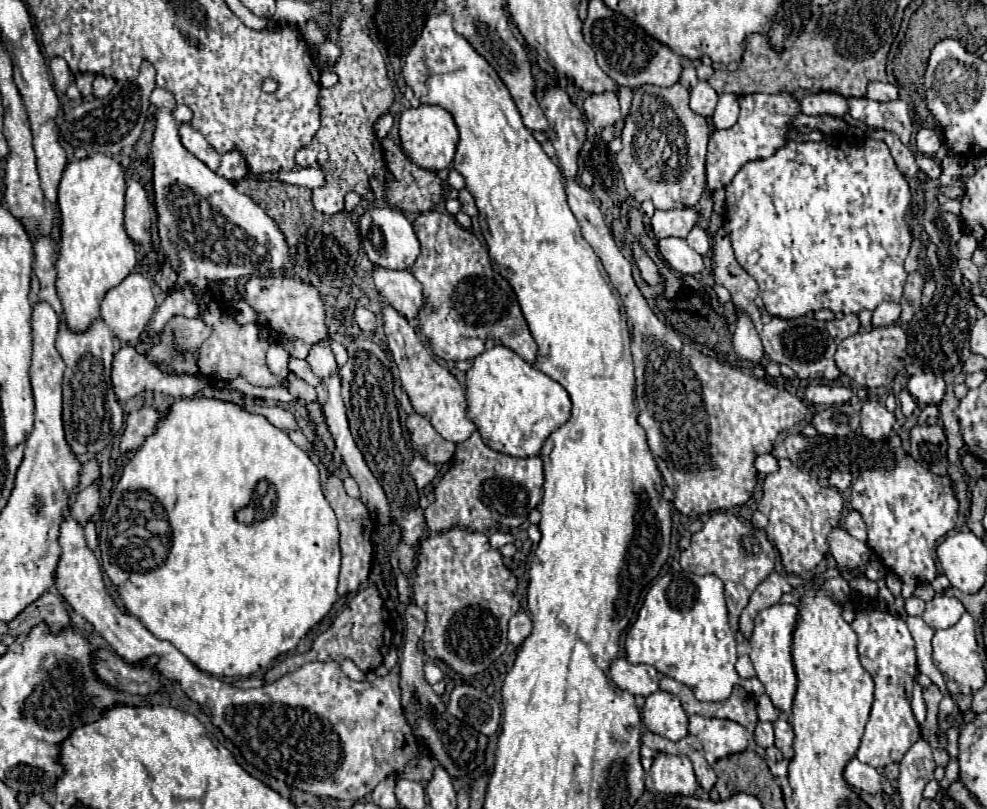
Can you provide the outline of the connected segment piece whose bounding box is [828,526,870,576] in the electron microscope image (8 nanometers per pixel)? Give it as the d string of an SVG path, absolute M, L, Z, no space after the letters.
M836 526L834 530L830 530L828 546L830 546L830 552L832 552L836 564L850 570L852 576L858 576L856 568L864 566L870 560L868 544L858 542L842 526Z

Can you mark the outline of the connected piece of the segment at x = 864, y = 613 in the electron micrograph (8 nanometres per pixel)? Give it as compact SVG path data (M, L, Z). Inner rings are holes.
M862 602L862 608L856 610L852 620L852 628L858 634L858 654L862 666L874 678L874 704L866 724L866 732L862 744L856 752L856 758L864 764L870 764L878 770L892 762L900 762L910 746L922 738L920 726L912 716L912 684L914 674L918 672L916 666L916 650L912 634L906 622L898 616L892 616L888 610L880 610L876 604Z

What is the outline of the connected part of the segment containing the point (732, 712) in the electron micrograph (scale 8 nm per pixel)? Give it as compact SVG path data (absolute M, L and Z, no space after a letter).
M664 676L660 680L660 688L664 692L678 696L688 714L702 714L708 718L734 720L734 722L746 726L748 732L754 732L754 726L758 722L756 702L754 702L754 696L748 694L742 686L734 686L730 698L722 700L722 702L698 702L694 692L688 686L684 686L684 684L668 678L668 676Z

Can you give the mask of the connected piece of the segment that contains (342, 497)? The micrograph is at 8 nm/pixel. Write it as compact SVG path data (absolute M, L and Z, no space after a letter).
M330 476L326 486L324 486L324 496L330 502L336 518L338 518L338 528L340 528L340 550L342 550L342 570L340 570L340 582L338 582L338 594L344 596L346 592L358 590L370 574L372 566L372 532L374 532L374 522L366 510L366 506L358 500L346 494L342 480L338 476Z

